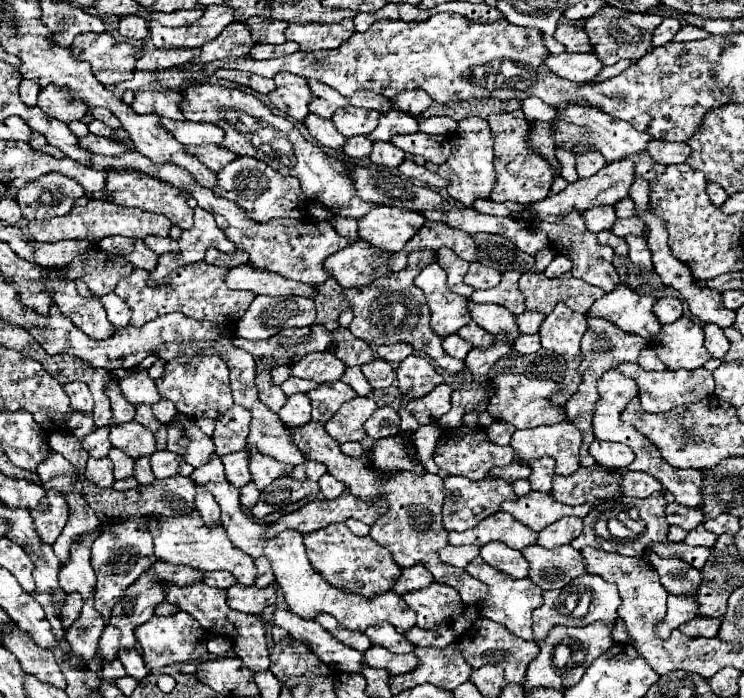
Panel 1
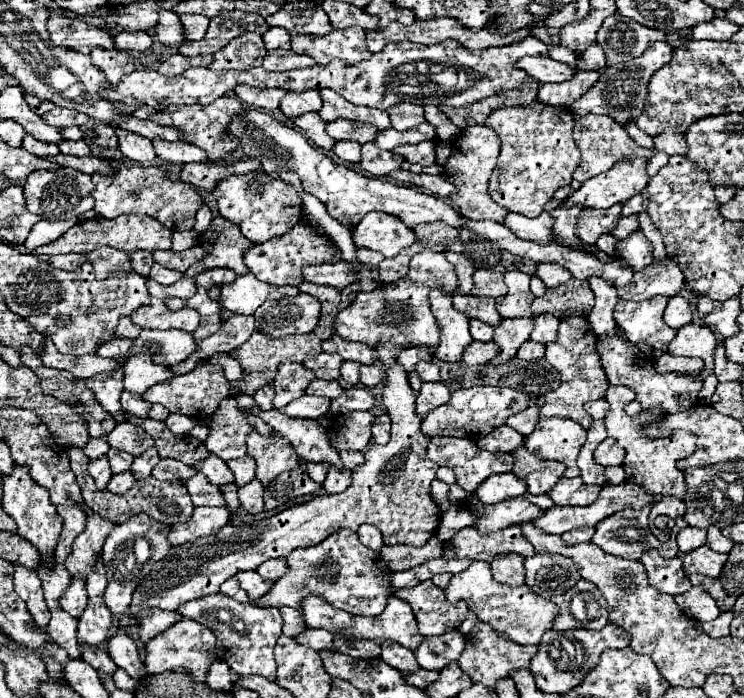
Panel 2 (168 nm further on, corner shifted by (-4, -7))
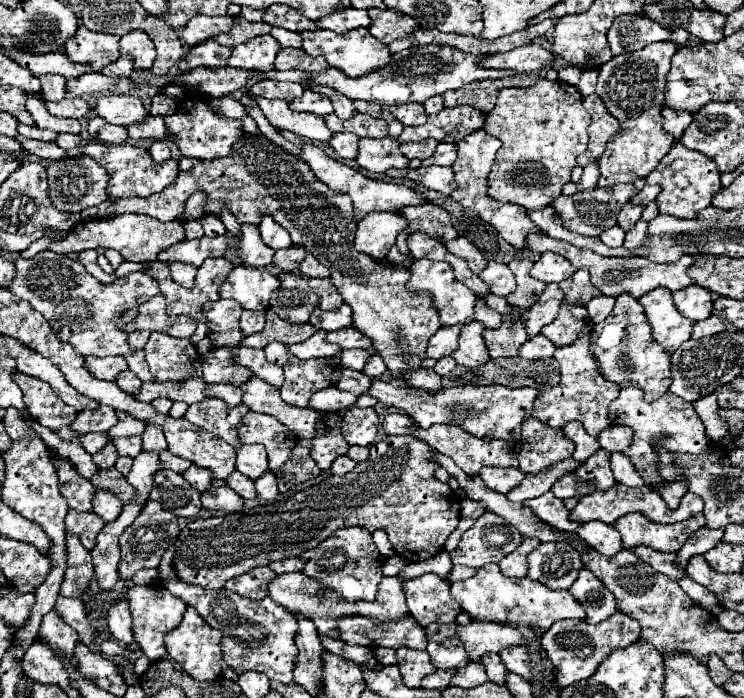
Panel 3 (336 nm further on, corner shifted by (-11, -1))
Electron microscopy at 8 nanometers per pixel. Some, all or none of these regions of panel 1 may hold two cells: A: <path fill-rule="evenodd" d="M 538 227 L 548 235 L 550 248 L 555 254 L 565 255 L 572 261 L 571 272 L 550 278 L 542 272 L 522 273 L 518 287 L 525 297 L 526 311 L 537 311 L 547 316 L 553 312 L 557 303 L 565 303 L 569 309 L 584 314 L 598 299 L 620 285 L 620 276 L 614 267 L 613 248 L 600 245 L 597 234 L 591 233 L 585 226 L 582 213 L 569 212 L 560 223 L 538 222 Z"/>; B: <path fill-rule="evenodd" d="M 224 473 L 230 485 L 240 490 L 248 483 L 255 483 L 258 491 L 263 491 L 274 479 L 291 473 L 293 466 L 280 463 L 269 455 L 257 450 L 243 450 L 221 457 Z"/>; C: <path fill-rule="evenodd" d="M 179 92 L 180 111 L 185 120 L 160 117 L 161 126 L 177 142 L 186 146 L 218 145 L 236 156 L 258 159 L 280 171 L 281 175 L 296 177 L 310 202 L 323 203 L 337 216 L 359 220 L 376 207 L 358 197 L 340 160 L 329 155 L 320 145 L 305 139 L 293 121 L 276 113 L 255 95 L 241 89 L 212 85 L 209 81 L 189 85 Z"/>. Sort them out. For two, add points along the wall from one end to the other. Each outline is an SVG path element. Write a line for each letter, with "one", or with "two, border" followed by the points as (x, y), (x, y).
A: two, border (569, 272), (577, 278), (581, 278), (601, 288), (605, 292)
B: two, border (250, 452), (248, 468), (252, 482)
C: two, border (185, 120), (216, 124), (224, 132), (224, 138), (221, 141), (222, 145)

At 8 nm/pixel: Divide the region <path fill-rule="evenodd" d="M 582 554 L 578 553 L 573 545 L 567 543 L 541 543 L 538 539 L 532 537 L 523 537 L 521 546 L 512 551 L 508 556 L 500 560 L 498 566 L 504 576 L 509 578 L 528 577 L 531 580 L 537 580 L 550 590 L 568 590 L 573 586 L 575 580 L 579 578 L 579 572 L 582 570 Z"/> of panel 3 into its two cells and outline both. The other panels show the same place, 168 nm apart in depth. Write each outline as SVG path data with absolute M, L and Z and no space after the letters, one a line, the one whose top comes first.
M523 537L521 546L500 560L498 566L504 576L509 578L524 578L528 572L528 556L541 542L532 537Z
M540 543L534 551L528 556L527 577L531 580L537 580L550 590L568 590L573 586L575 580L579 578L579 572L582 570L582 554L578 553L573 545L567 543Z

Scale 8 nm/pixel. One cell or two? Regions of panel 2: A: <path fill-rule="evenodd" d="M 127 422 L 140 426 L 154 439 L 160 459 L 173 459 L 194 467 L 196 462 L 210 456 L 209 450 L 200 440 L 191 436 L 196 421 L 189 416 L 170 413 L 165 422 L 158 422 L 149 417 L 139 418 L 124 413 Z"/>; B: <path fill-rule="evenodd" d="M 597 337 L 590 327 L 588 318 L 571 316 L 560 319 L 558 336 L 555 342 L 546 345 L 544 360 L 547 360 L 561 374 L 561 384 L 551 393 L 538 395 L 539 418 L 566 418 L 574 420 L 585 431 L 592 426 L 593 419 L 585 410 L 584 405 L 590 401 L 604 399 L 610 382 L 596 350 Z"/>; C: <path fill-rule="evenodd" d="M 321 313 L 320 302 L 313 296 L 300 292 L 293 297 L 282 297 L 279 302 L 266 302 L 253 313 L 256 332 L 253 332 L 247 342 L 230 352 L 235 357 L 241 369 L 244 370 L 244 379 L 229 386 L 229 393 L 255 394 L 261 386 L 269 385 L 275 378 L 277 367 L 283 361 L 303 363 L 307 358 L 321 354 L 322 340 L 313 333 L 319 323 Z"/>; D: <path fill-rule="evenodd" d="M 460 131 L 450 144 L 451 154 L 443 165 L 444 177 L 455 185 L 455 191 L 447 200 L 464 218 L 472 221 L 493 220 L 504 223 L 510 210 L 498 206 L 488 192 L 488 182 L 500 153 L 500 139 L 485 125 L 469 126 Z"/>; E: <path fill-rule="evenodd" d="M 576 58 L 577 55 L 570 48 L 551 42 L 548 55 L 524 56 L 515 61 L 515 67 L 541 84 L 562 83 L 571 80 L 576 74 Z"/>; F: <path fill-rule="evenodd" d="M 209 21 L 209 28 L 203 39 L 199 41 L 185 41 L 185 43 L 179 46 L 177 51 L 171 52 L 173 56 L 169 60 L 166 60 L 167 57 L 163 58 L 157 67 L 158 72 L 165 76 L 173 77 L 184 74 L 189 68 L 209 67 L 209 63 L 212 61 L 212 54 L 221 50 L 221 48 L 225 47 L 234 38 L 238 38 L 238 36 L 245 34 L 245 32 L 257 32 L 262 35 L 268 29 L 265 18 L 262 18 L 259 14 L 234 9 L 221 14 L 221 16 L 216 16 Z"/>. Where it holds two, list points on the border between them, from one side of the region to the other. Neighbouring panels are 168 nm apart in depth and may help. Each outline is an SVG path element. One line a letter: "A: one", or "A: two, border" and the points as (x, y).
A: two, border (165, 422), (174, 433), (190, 433)
B: one
C: two, border (256, 331), (261, 331), (271, 337), (312, 332)
D: one
E: two, border (548, 54), (550, 57), (566, 63), (575, 70)
F: two, border (176, 51), (188, 56), (206, 53), (211, 55)

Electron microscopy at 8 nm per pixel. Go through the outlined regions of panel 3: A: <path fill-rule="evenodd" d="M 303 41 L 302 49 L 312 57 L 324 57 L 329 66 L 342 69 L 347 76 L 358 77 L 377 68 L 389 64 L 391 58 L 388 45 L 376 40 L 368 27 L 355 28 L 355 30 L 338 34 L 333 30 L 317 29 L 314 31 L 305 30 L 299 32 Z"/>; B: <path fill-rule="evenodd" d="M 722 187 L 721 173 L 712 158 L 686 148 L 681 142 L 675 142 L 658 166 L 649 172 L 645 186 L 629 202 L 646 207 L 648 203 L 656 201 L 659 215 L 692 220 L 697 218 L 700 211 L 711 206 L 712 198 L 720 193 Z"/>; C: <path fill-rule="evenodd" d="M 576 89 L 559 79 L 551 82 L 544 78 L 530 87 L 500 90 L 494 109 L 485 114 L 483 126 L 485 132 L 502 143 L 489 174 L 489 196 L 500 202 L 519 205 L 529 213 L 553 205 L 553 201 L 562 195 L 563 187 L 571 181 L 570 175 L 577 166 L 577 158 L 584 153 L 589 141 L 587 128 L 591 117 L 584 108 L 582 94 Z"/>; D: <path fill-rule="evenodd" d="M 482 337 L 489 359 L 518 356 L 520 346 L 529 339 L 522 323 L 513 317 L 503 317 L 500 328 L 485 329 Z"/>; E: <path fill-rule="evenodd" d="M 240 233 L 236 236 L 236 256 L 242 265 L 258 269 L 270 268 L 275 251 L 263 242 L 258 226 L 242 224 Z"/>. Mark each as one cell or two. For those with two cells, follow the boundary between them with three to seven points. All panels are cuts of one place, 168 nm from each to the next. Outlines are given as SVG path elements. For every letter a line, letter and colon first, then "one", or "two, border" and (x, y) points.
A: one
B: two, border (645, 183), (656, 184), (660, 188), (655, 197), (656, 200)
C: one
D: one
E: one

